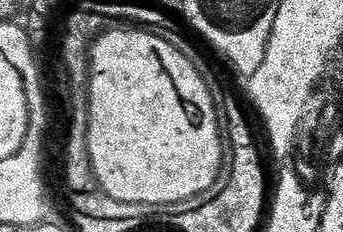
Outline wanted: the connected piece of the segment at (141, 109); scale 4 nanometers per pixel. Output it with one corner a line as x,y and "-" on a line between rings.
127,26
112,28
115,29
104,31
91,46
91,83
85,89
89,110
87,145
99,188
117,198
117,202
130,204
176,204
210,193
223,169
223,154
215,96
207,89
208,81
194,69
189,58
160,36

